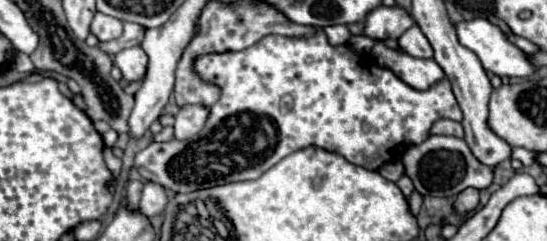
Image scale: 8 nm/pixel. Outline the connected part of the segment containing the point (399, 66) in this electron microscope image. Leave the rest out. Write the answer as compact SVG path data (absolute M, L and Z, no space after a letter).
M376 41L372 47L372 57L380 67L390 67L406 85L414 89L430 89L444 79L444 71L434 59L418 59L408 53L394 51L382 41Z

